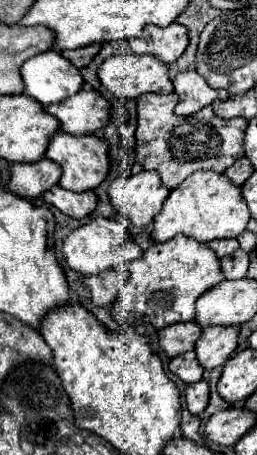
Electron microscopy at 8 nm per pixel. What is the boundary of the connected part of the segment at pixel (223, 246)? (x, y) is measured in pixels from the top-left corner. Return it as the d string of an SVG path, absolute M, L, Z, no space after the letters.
M216 239L216 241L210 241L208 247L218 255L218 257L224 257L232 251L238 249L238 241L236 239Z

